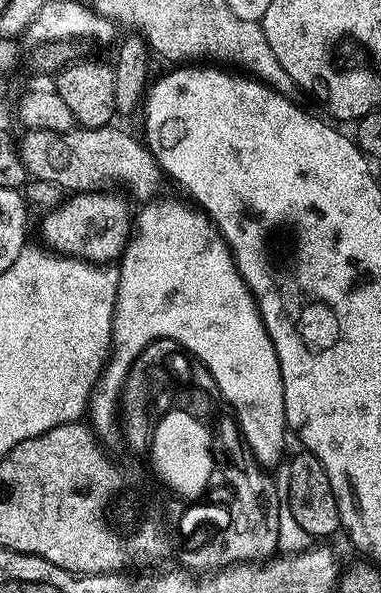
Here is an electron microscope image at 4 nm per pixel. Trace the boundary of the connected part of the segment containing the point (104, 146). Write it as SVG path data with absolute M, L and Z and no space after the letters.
M111 124L98 129L76 127L66 134L45 129L28 130L22 133L17 149L30 177L59 184L64 191L91 192L113 180L129 185L141 202L154 199L163 179L161 167L140 139L135 140L115 127Z

